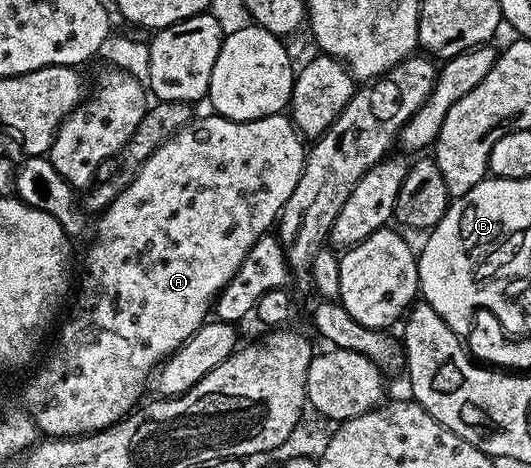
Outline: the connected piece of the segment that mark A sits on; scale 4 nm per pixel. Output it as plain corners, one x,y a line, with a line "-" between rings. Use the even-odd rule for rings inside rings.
274,113
268,117
262,117
256,121
234,121
228,117
220,117
218,115
210,115
211,117
203,117
192,120
190,123
183,126
182,129
178,129
177,132
172,135
165,143
161,143
161,147
157,147
157,151
153,151
153,155
149,155
149,159
145,159
145,163
135,173
134,177
130,178
120,188
119,194
117,194
110,203
107,204
107,208
102,210
98,214
99,217
96,221
93,221
93,229
95,225
95,238
91,241
91,246
87,249
87,254
83,257
83,278
79,281
79,290
75,293
75,302
71,305
71,310
67,313
67,318
63,321
63,326
59,329
59,334
55,337
55,346
51,349
51,354
47,357
47,362
28,379
23,385
23,401
21,401
22,408
27,409
29,415
36,421
36,425
39,428
40,434
46,435
48,438
54,439
57,437
82,437
84,433
95,433
99,429
108,429
109,426
114,425
116,421
126,417
128,413
132,412
132,409
136,406
135,400
139,397
139,392
143,389
143,384
148,384
149,378
158,370
159,366
167,360
171,354
177,352
194,333
203,326
204,321
208,320
209,314
212,312
213,306
219,296
222,293
223,288
231,281
231,277
237,273
241,267
241,263
249,255
249,251
257,243
259,237
264,236
268,232
267,229
276,224
279,219
279,212
285,207
285,203
289,199
289,195
293,195
293,187
297,187
297,179
301,179
301,171
303,170
303,159
305,156
305,141
301,136
298,129
295,127
294,121
290,116
283,113

